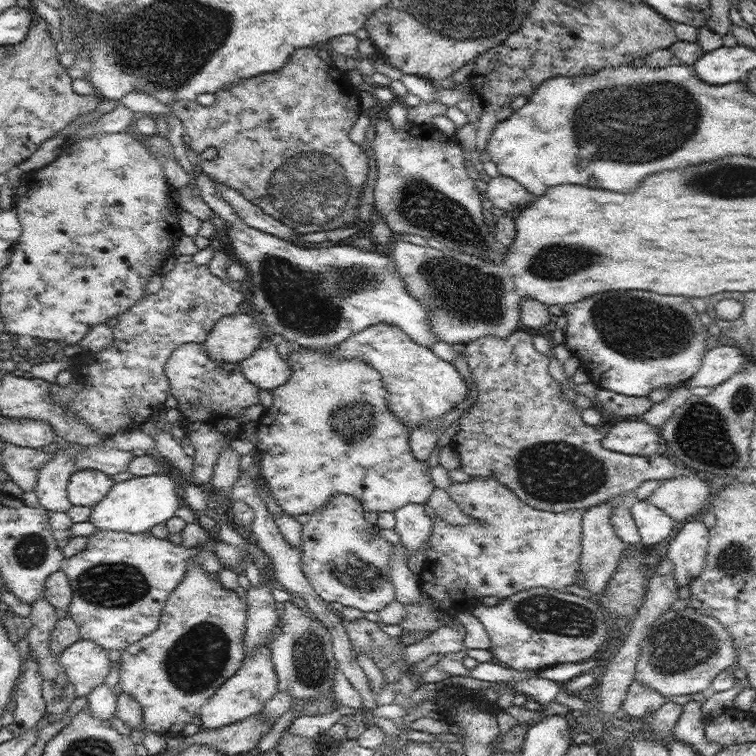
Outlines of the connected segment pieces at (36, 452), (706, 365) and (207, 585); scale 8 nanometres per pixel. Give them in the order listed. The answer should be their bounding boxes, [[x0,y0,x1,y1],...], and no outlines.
[[1,442,53,491],[684,344,748,387],[119,559,247,738]]

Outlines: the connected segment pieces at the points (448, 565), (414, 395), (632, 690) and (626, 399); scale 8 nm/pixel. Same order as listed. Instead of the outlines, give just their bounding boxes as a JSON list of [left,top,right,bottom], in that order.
[[400,477,582,636],[325,323,469,428],[621,678,665,721],[596,388,654,418]]

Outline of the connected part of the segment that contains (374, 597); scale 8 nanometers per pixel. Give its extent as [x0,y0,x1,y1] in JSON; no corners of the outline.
[301,495,396,612]

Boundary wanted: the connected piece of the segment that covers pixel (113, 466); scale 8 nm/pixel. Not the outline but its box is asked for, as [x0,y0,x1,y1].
[74,445,134,477]

